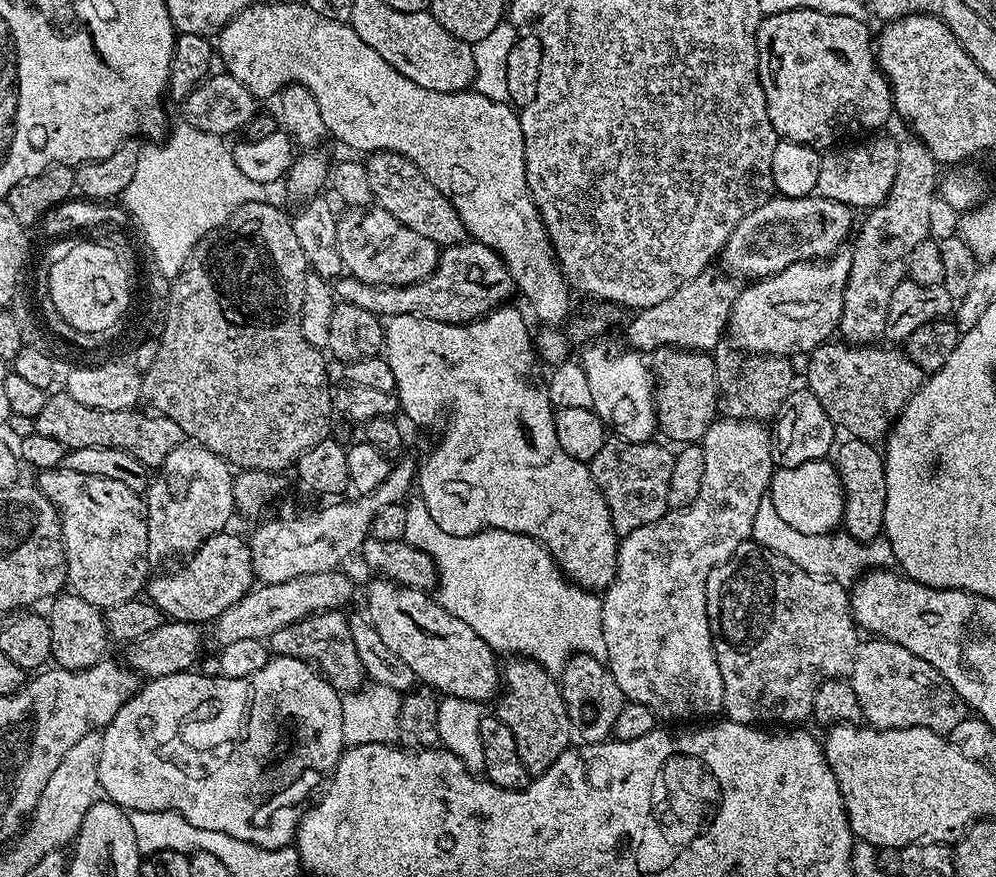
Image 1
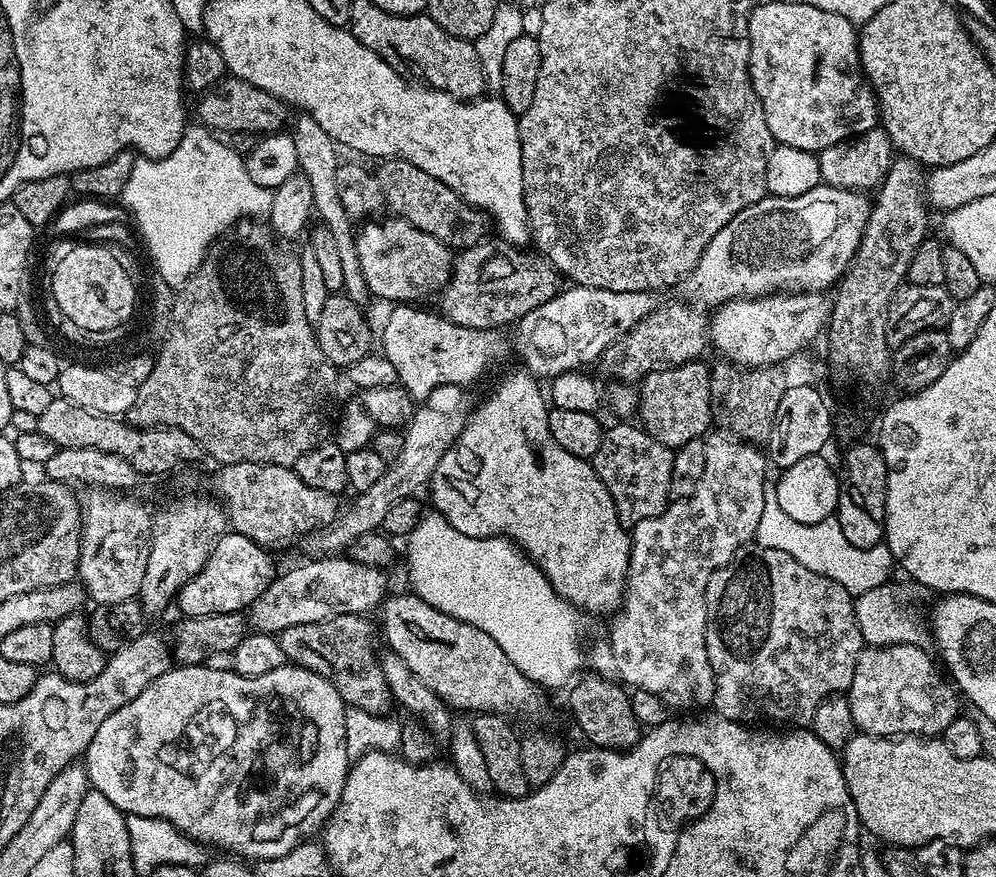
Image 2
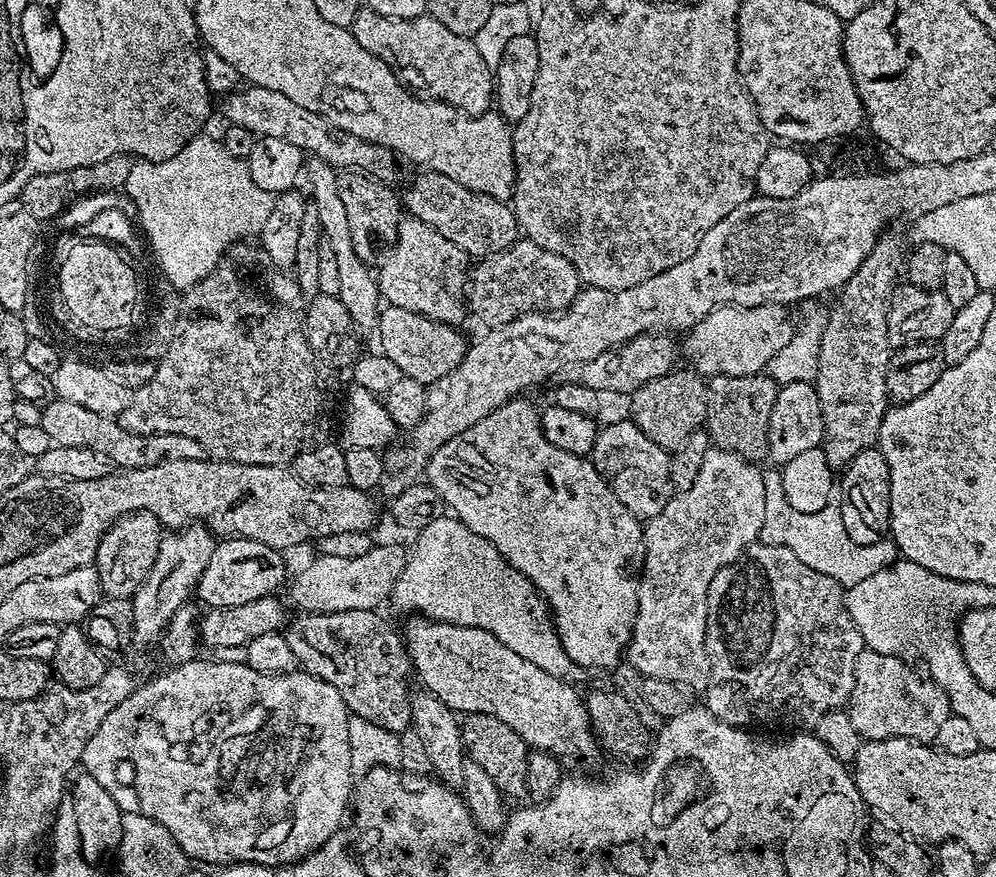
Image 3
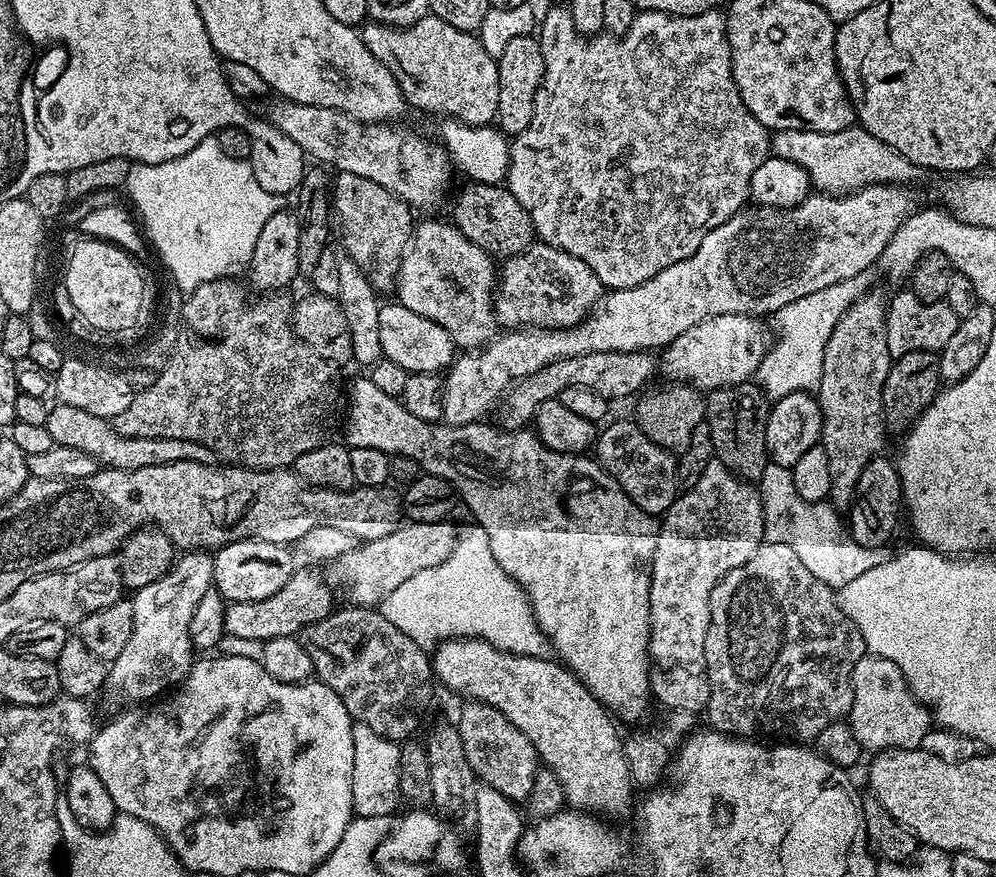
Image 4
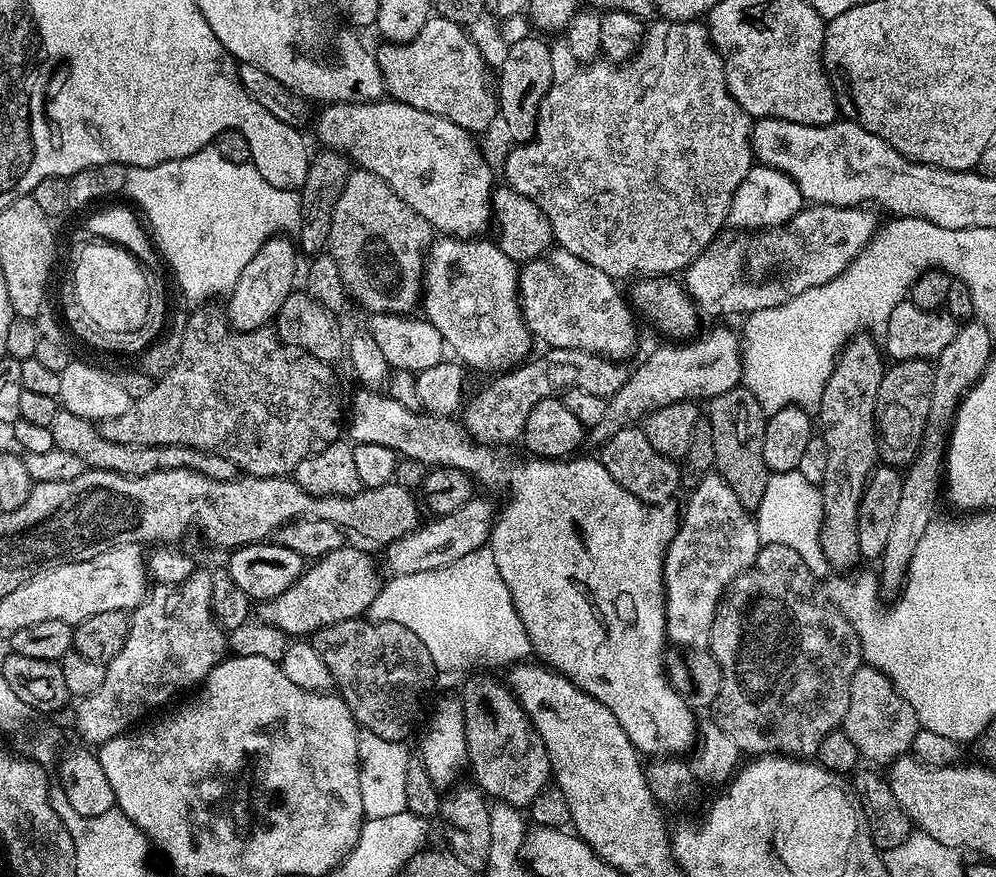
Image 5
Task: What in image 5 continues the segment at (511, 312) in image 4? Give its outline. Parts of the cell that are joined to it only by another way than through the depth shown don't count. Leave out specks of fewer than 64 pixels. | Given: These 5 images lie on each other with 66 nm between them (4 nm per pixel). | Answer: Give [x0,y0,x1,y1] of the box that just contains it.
[518,250,636,362]

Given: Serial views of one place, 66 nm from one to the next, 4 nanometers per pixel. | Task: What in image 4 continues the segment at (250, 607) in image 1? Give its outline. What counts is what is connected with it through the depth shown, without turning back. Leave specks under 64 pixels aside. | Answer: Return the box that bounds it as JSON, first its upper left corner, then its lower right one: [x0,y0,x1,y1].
[331,520,458,606]

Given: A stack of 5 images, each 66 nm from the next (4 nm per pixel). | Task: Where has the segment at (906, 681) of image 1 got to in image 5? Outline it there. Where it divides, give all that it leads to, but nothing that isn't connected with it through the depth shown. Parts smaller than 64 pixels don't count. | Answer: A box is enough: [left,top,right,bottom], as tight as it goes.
[842,666,921,765]

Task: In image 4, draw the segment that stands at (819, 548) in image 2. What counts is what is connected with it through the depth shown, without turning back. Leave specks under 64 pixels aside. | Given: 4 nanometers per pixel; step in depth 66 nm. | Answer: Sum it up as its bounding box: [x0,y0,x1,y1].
[758,462,894,590]

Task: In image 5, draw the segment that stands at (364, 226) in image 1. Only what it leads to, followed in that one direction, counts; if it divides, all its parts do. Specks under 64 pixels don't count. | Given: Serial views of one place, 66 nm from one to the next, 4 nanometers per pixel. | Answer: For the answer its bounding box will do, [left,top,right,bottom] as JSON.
[422,235,534,370]

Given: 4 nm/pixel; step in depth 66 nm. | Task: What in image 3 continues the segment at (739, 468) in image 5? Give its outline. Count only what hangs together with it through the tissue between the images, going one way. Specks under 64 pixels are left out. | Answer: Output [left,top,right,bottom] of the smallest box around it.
[706,376,778,462]

